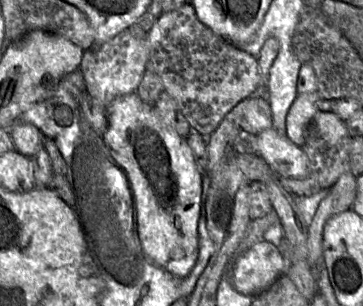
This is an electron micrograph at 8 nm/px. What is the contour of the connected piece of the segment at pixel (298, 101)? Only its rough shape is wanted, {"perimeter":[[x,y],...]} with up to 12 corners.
{"perimeter":[[318,92],[297,94],[285,135],[305,142],[307,124],[319,110]]}

